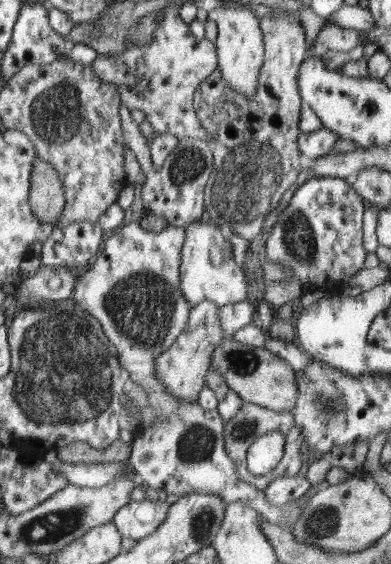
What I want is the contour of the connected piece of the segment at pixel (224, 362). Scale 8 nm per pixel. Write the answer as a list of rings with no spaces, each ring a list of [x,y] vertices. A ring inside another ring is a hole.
[[[228,337],[215,349],[214,355],[211,357],[211,369],[213,367],[216,367],[217,372],[225,377],[229,389],[235,390],[245,402],[251,402],[271,410],[287,412],[293,411],[297,405],[299,388],[296,369],[288,361],[265,348],[265,345],[261,347],[245,345],[243,342]]]

